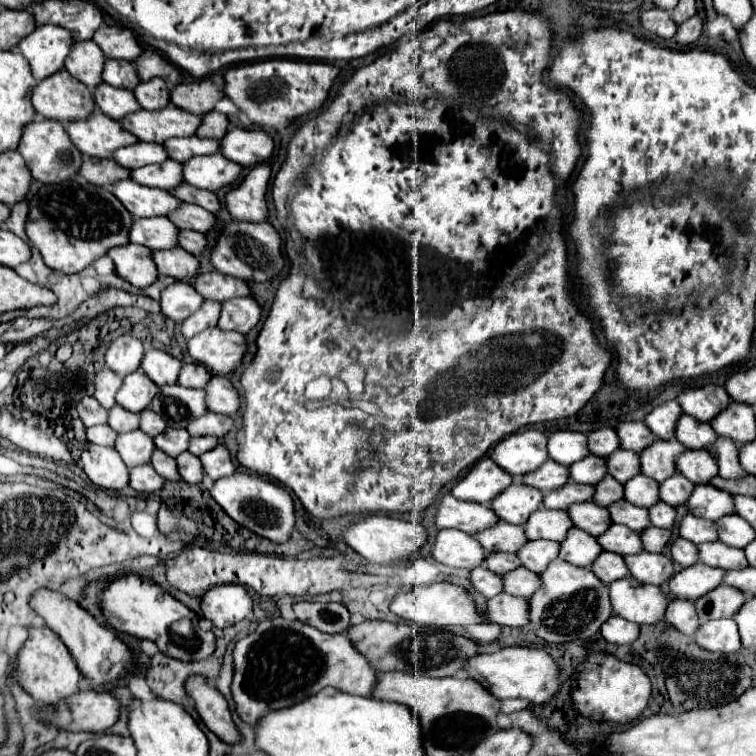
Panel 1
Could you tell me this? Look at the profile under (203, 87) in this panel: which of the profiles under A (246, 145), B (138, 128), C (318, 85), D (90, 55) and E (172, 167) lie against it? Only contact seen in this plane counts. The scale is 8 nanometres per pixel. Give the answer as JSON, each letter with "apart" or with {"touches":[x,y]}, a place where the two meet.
{"A":"apart","B":{"touches":[185,110]},"C":{"touches":[223,83]},"D":"apart","E":"apart"}

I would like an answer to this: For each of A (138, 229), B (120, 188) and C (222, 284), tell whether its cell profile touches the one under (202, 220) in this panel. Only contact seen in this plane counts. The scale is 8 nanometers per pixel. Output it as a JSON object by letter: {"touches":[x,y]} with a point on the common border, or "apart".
{"A":{"touches":[171,222]},"B":{"touches":[172,209]},"C":"apart"}

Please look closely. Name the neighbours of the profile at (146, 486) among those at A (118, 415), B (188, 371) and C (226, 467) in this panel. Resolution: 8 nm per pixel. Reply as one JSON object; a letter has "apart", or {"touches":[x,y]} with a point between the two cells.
{"A":"apart","B":"apart","C":"apart"}

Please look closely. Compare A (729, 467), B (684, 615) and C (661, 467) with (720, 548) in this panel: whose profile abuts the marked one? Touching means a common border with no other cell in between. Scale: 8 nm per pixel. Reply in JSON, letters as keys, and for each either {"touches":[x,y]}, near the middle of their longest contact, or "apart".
{"A":"apart","B":"apart","C":"apart"}

